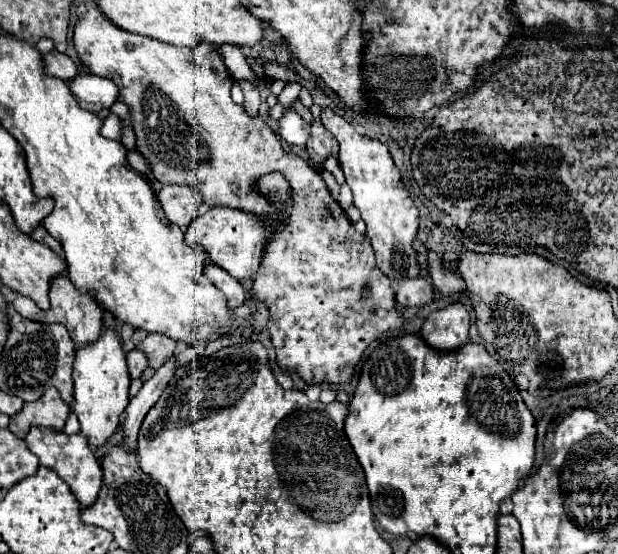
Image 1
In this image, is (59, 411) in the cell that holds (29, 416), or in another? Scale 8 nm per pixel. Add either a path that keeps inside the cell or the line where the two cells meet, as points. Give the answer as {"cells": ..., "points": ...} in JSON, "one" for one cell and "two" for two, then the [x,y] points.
{"cells":"one","points":[[28,412]]}

